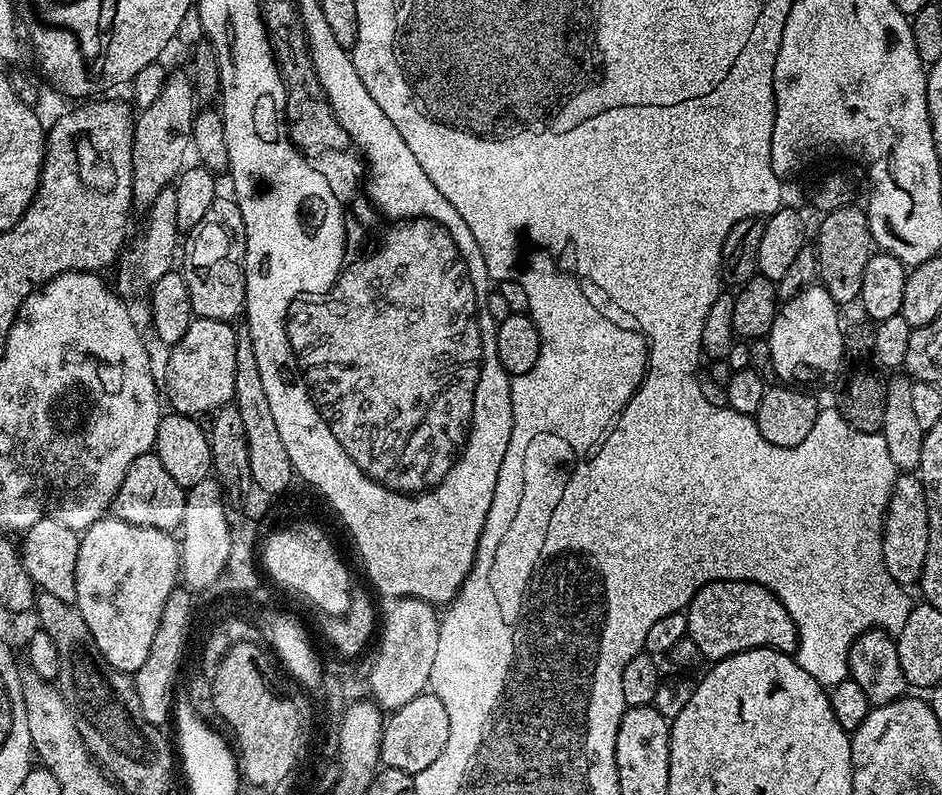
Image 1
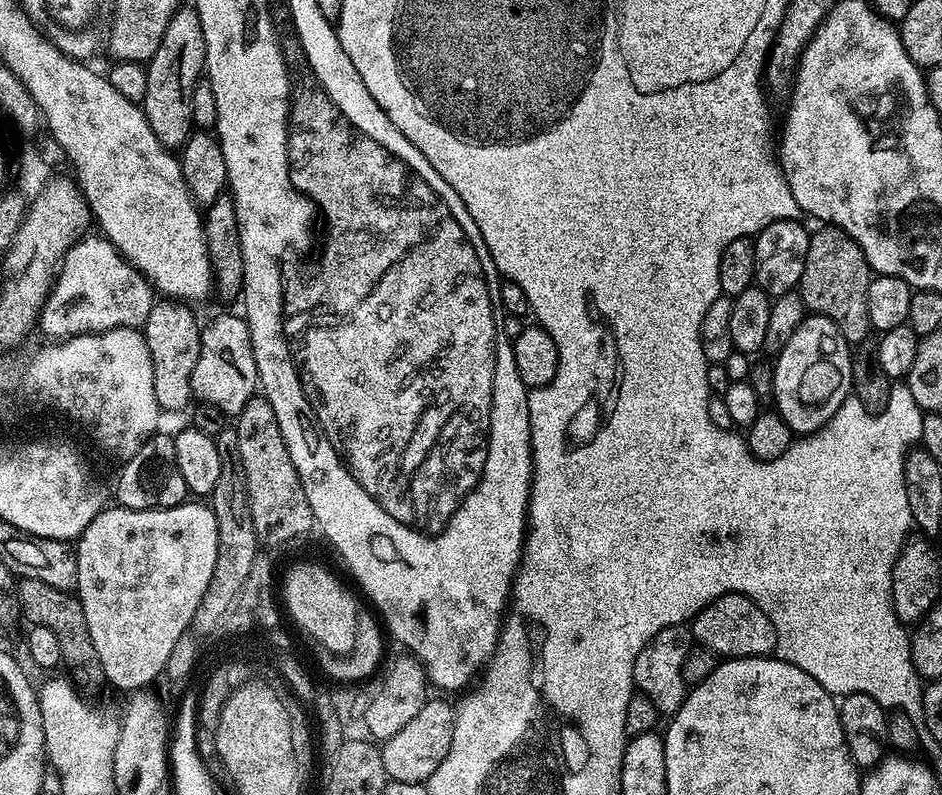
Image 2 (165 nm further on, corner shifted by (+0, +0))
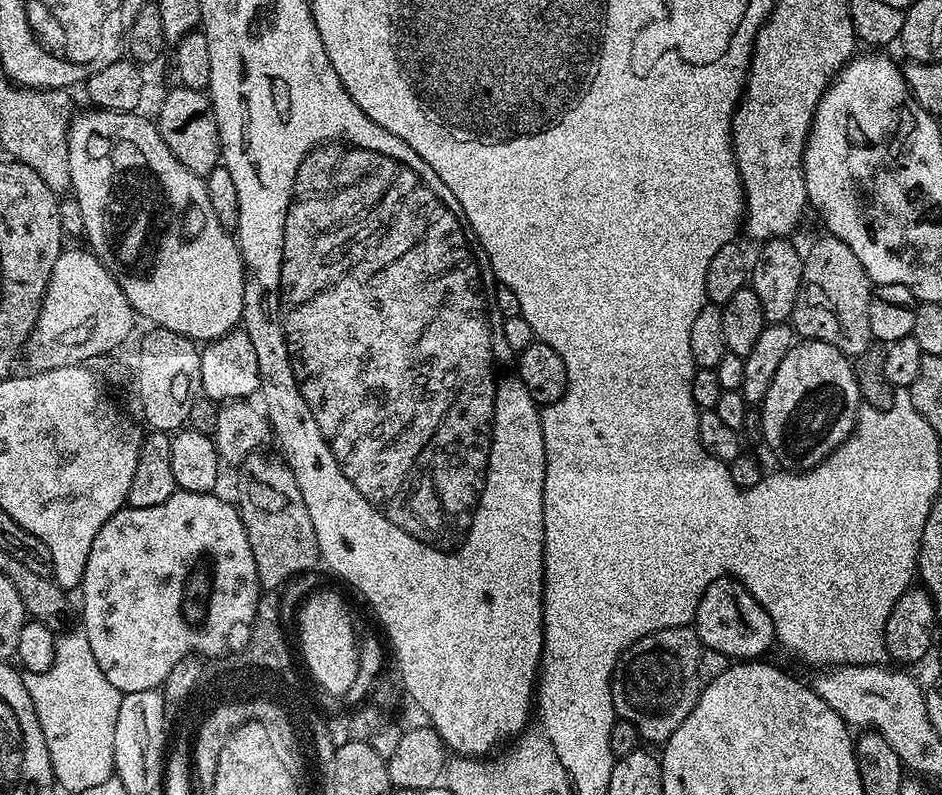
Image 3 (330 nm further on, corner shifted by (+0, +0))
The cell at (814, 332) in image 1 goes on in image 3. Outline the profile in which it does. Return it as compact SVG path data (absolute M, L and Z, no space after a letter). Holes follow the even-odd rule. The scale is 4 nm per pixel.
M817 340L793 343L790 354L782 358L774 382L766 394L760 420L764 423L764 440L768 448L780 459L779 467L784 470L807 470L818 466L842 441L849 436L856 424L856 415L862 407L858 382L852 373L849 357L834 346Z

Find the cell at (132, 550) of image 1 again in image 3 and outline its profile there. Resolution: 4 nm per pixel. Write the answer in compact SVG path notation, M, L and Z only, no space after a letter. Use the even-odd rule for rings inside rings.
M177 490L173 496L166 498L158 506L145 508L129 508L127 506L115 512L108 519L106 526L98 530L98 538L94 538L94 546L90 546L90 558L86 560L86 570L80 583L79 595L84 595L84 624L82 631L90 642L90 650L94 650L94 660L102 670L102 674L120 693L157 689L169 676L172 664L179 660L181 653L190 648L203 648L205 652L217 652L231 643L244 641L248 632L248 621L252 616L256 599L257 570L254 566L254 554L250 550L250 538L246 538L244 523L240 517L239 507L235 503L227 504L222 497L212 492L181 492Z

